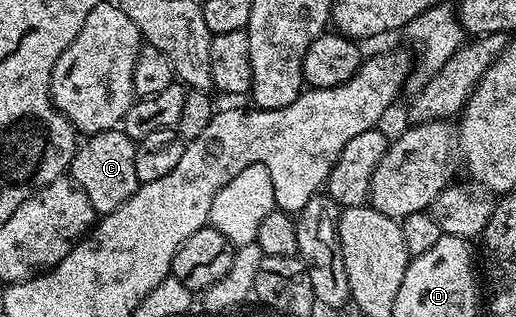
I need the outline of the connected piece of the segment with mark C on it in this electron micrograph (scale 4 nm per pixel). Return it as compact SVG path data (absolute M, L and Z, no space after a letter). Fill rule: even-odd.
M119 127L105 132L93 132L88 140L79 145L72 159L70 179L77 188L86 194L90 206L98 214L107 214L118 210L122 202L126 202L136 193L140 184L138 174L134 174L134 154L136 141L132 140Z

